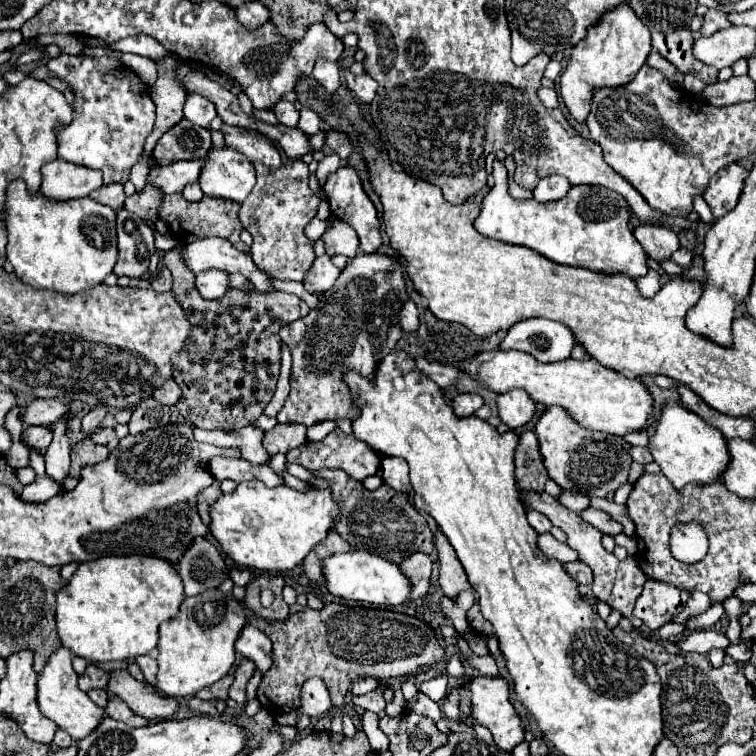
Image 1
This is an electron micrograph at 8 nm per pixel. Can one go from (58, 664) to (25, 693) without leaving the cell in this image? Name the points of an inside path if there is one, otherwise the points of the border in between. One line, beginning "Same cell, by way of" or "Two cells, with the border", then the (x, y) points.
Two cells, with the border (39, 673), (38, 690), (36, 693), (39, 710), (43, 713), (43, 716), (53, 720), (58, 728)

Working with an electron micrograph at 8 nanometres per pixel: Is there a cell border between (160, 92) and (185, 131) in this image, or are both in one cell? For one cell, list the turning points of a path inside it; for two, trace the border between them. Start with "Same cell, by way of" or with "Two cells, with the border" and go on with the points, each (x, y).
Two cells, with the border (152, 154), (159, 138), (173, 128), (173, 126), (176, 126), (184, 117)

